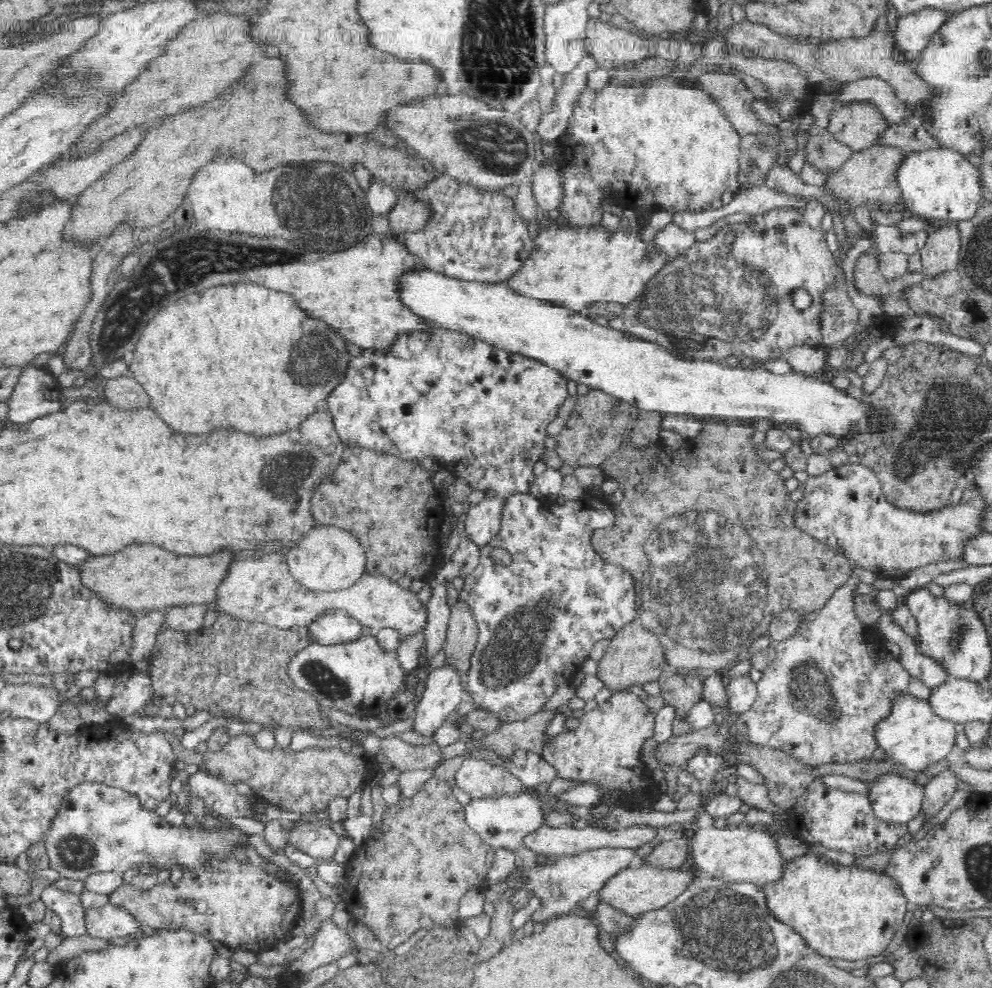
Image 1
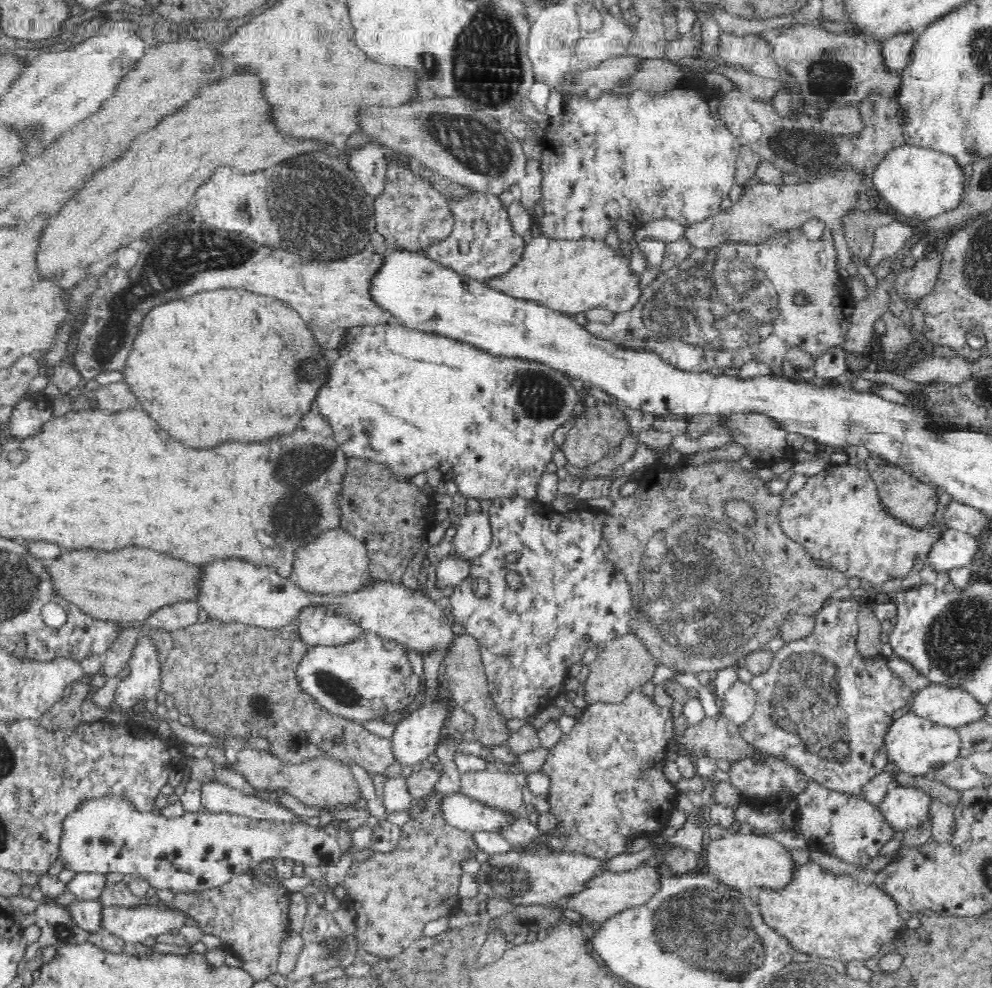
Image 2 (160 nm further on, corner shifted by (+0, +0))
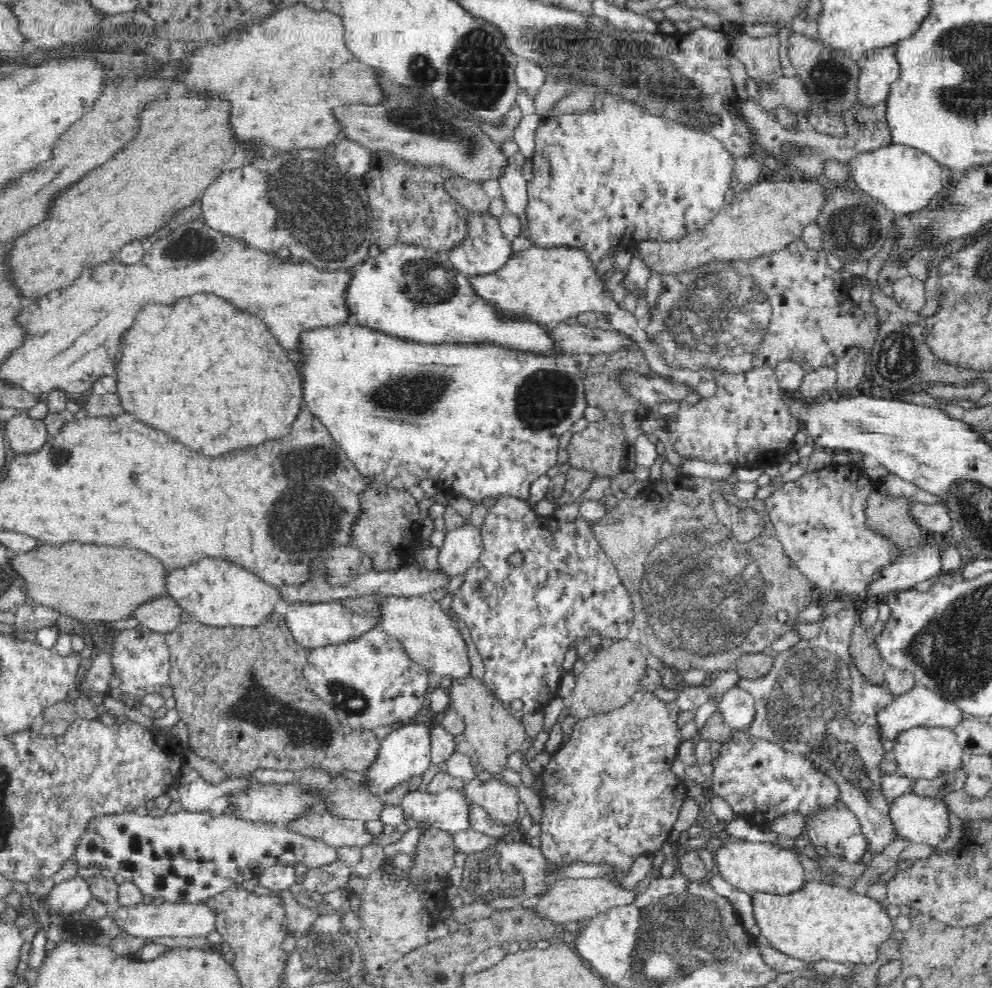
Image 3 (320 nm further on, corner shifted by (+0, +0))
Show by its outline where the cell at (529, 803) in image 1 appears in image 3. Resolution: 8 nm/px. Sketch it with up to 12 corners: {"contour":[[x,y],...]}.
{"contour":[[412,788],[401,801],[408,818],[449,834],[470,829],[471,805],[454,788]]}

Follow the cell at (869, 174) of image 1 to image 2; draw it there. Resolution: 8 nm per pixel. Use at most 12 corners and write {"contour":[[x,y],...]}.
{"contour":[[844,163],[805,183],[745,186],[728,209],[686,227],[692,247],[758,243],[818,217],[837,262],[854,264],[844,216],[872,174]]}

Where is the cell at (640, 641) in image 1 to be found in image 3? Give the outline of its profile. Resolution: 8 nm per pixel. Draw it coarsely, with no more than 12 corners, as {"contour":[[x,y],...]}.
{"contour":[[637,642],[600,647],[576,676],[563,716],[625,705],[641,689]]}

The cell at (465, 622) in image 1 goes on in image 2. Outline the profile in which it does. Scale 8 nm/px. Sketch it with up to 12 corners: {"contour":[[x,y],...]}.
{"contour":[[451,638],[441,684],[474,717],[485,747],[504,746],[506,720],[487,692],[478,639]]}

